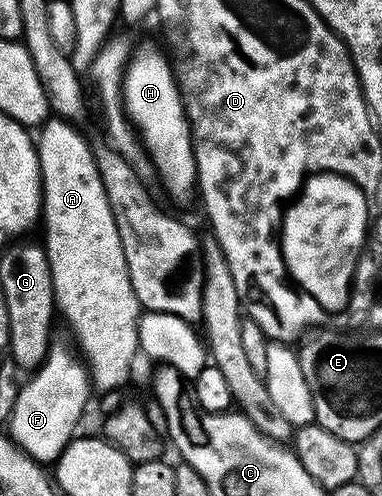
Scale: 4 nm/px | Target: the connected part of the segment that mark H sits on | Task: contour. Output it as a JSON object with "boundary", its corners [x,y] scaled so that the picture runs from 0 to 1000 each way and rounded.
{"boundary":[[[361,95],[338,115],[317,198],[330,236],[343,244],[385,315],[401,321],[432,379],[453,395],[484,395],[516,369],[516,329],[505,317],[505,270],[484,232],[484,206],[463,173],[463,155],[435,107],[411,97]]]}

